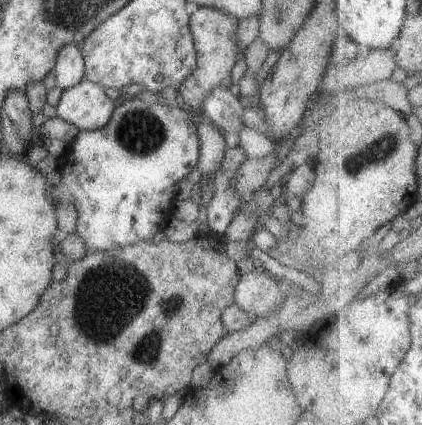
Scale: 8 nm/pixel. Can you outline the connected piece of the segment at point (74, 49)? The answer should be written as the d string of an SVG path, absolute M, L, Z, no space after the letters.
M65 44L58 50L58 56L53 68L55 88L63 92L71 86L81 82L85 70L80 46L77 44Z

